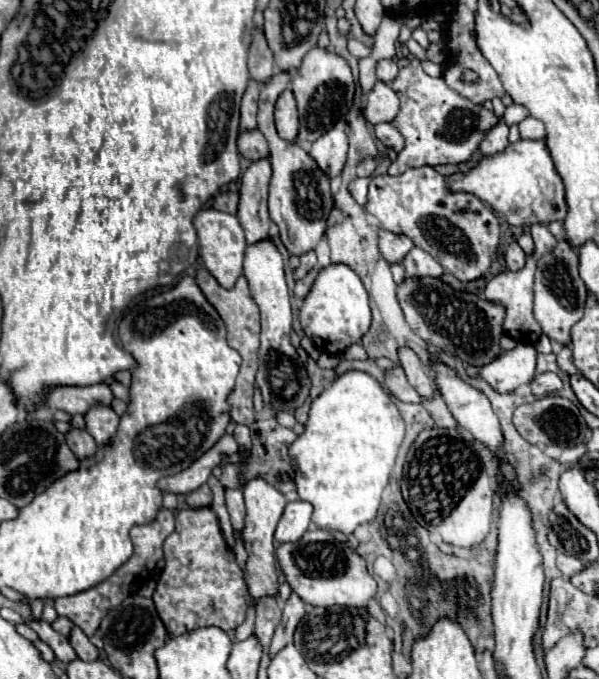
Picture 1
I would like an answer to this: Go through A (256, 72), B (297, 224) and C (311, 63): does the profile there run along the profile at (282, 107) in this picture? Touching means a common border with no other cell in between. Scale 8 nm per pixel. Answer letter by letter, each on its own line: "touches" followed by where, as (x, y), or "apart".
A: apart
B: touches (274, 119)
C: touches (297, 111)

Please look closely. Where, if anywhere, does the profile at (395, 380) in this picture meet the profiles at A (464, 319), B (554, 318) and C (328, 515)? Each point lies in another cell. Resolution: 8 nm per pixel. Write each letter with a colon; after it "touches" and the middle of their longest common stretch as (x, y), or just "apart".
A: apart
B: apart
C: touches (387, 389)

